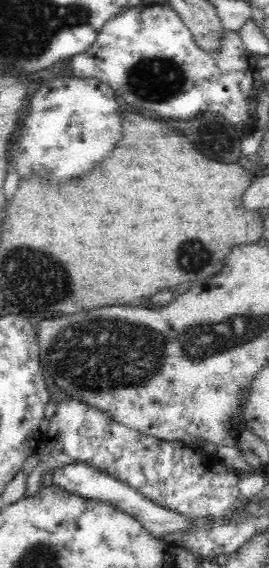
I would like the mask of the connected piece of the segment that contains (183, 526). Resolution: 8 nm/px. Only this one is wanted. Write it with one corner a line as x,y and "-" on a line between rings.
67,463
56,467
53,482
68,493
78,494
80,497
91,501
101,501
115,505
117,509
122,510
129,517
135,518
135,521
138,521
143,526
143,529
147,530
155,538
163,539
165,534
187,532
193,526
193,522
185,520
178,513
155,504
141,493
135,491
133,487
127,485
127,483
121,482
119,479
105,474
87,463

